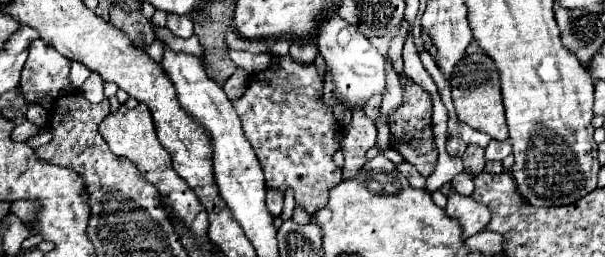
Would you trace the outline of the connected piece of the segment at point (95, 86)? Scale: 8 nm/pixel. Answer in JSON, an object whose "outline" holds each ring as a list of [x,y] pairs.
{"outline":[[[89,76],[87,80],[85,80],[85,84],[81,86],[81,92],[83,92],[83,96],[89,100],[89,102],[93,102],[93,104],[99,104],[105,96],[103,96],[103,82],[93,82],[93,78]]]}

